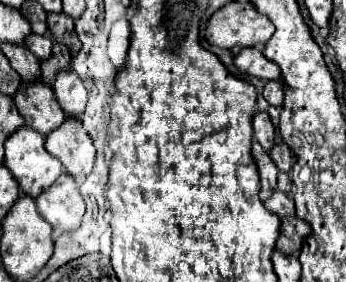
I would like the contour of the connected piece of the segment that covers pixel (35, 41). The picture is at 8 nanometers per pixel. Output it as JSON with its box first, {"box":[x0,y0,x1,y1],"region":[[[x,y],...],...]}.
{"box":[25,34,53,60],"region":[[[29,34],[29,36],[25,38],[25,46],[27,46],[39,60],[45,60],[45,58],[51,56],[51,46],[53,46],[53,42],[51,42],[51,38],[49,38],[47,34],[43,34],[43,36],[39,36],[39,34]]]}

